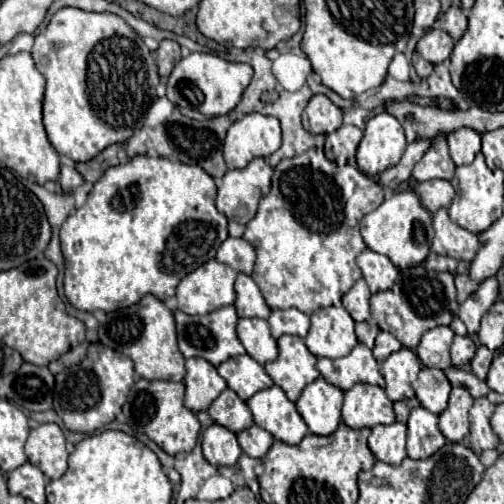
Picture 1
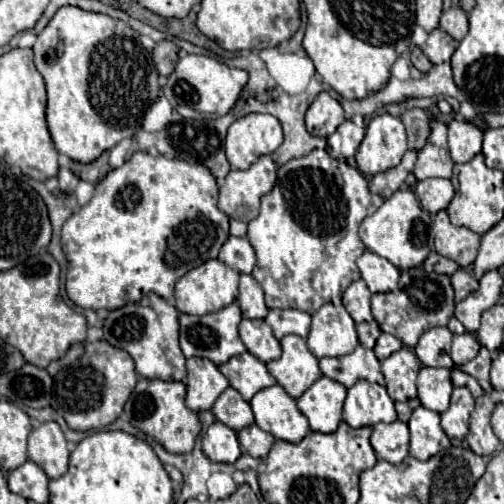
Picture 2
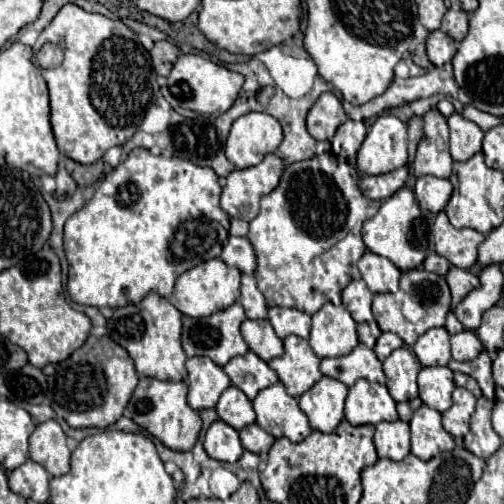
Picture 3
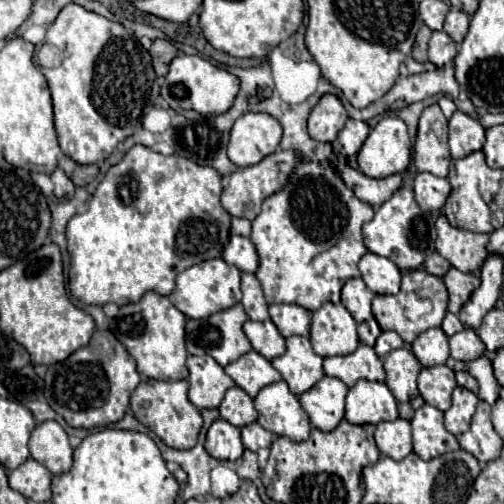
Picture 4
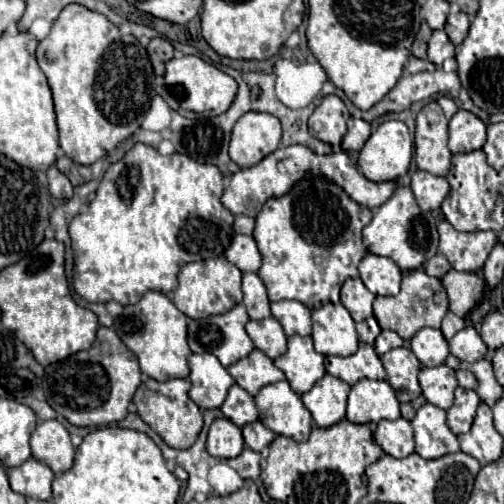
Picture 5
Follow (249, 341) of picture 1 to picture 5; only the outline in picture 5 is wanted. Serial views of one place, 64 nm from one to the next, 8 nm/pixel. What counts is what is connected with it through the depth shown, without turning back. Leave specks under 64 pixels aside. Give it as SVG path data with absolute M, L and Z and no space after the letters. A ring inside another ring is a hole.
M266 318L260 322L250 320L246 324L246 332L252 338L254 346L260 348L262 352L268 352L272 360L286 352L286 334L276 318Z

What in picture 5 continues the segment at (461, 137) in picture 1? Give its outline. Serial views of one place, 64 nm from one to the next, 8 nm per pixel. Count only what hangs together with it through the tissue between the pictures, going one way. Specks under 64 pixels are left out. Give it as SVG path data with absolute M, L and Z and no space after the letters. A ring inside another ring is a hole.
M458 110L450 120L450 140L448 148L458 152L480 150L486 140L486 124L468 110Z

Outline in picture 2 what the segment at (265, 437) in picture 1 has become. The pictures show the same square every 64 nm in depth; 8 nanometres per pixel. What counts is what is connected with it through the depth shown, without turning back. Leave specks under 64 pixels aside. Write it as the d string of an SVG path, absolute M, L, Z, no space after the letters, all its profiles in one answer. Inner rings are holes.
M256 424L240 430L238 440L240 440L240 446L244 448L244 452L248 452L254 458L266 458L266 454L270 452L270 448L274 444L272 434L260 430Z

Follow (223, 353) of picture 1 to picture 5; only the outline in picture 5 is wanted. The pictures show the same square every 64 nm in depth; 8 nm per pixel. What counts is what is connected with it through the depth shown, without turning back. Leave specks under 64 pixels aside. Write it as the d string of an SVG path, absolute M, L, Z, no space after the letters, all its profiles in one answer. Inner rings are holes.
M236 304L232 310L228 310L226 314L220 316L208 316L204 320L188 320L188 344L192 352L210 352L214 354L222 366L230 366L238 360L242 360L244 356L248 356L254 350L254 342L250 340L250 336L246 334L246 322L248 322L248 312L244 308L244 304Z

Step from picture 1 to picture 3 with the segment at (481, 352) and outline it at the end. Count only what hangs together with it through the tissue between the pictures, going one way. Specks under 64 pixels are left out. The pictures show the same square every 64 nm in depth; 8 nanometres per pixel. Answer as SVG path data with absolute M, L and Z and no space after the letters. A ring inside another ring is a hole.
M482 352L478 358L466 362L464 374L472 376L472 378L480 384L484 398L488 398L488 400L494 402L494 390L496 390L496 384L494 384L494 380L492 380L492 366L490 366L490 358L488 358L486 352Z

